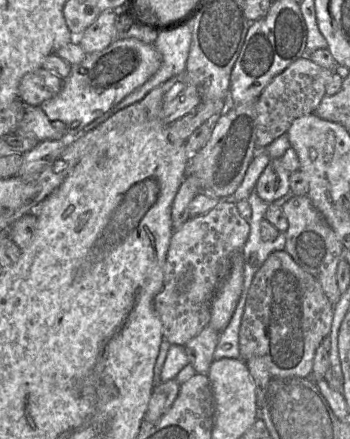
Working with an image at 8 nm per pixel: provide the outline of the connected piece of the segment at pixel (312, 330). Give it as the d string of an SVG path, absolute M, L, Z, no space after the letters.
M286 250L274 251L257 270L248 290L239 329L241 359L247 361L252 357L261 357L272 378L311 377L315 352L322 340L330 336L333 316L334 306L320 283L304 271Z

